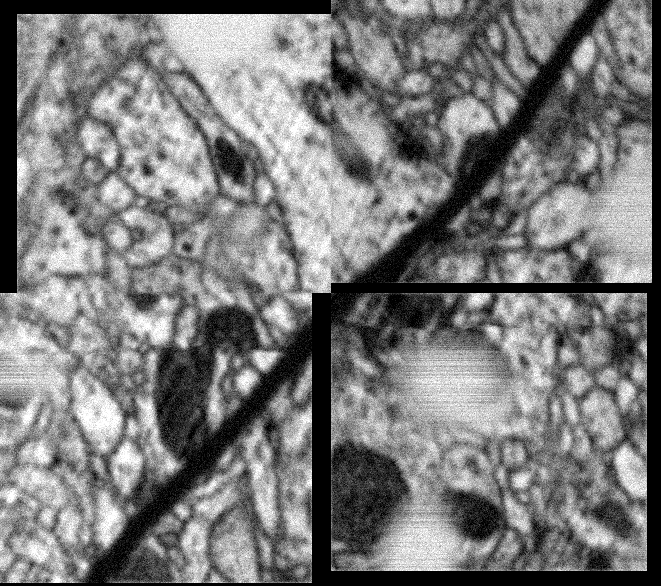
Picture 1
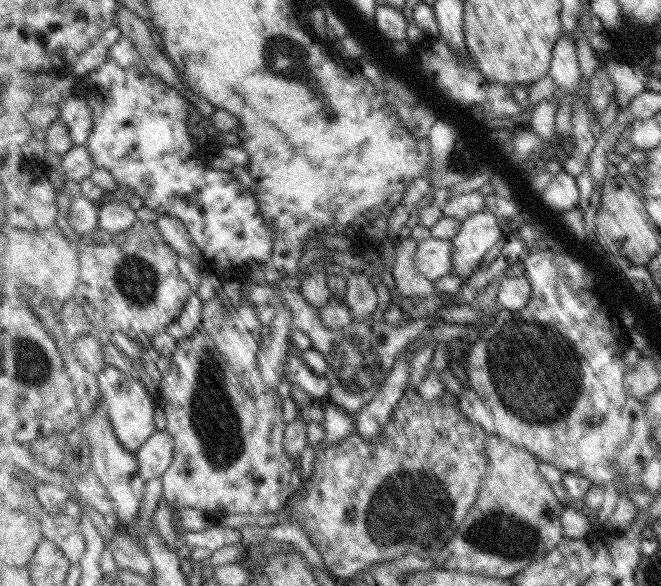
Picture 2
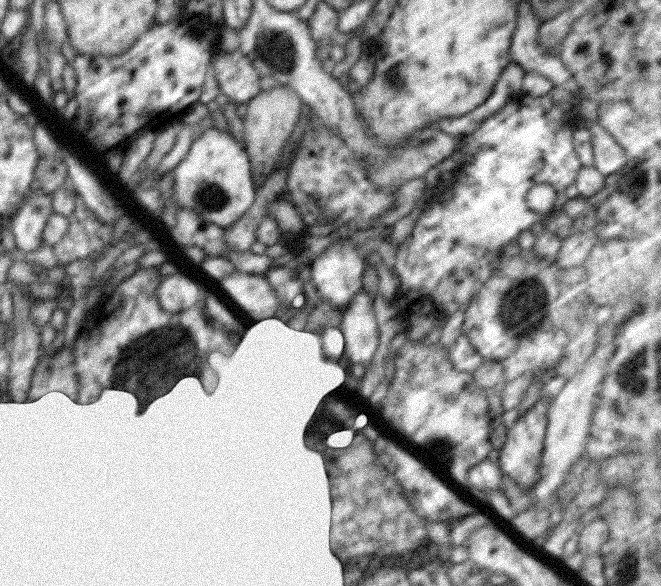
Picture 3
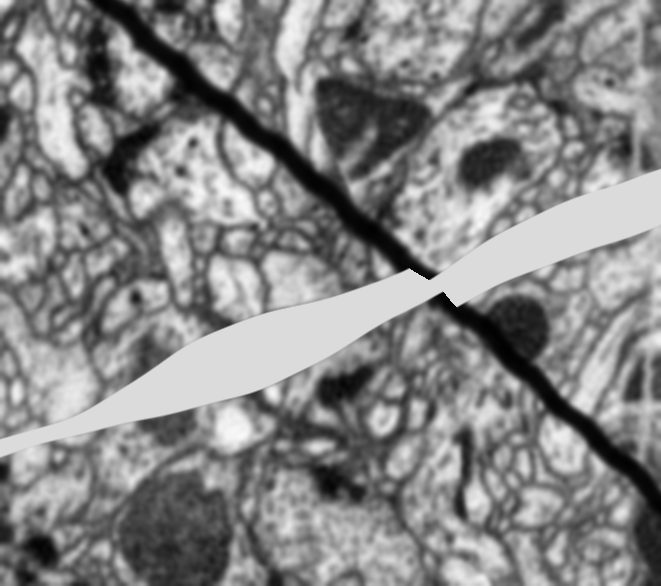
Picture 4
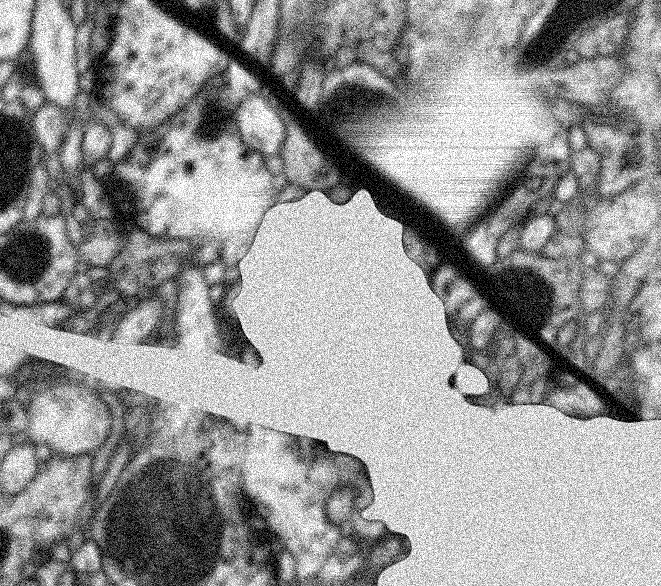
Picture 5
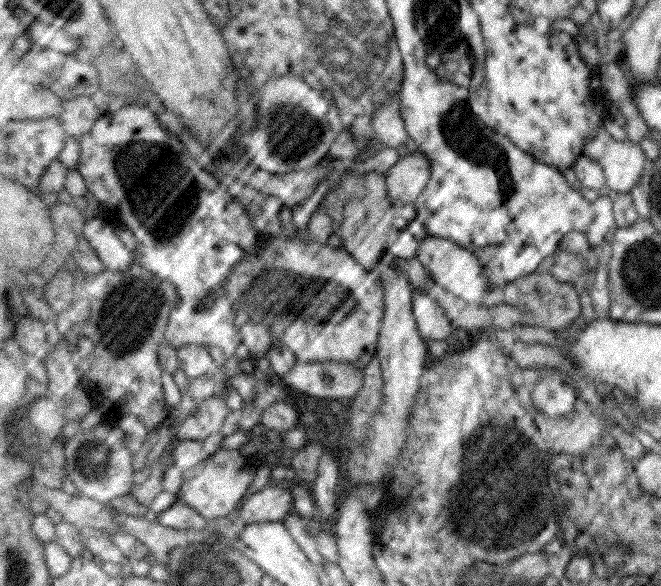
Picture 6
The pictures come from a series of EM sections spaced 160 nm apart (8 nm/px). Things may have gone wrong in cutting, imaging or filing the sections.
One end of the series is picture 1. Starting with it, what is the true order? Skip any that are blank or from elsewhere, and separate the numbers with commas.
1, 2, 3, 4, 5, 6

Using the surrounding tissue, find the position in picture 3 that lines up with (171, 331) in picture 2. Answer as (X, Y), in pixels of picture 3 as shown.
(486, 351)

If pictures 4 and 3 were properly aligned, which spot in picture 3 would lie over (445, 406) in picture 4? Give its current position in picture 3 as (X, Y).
(396, 405)

